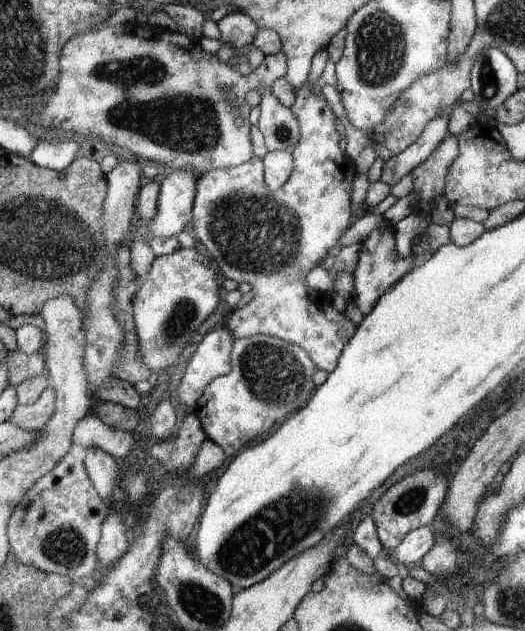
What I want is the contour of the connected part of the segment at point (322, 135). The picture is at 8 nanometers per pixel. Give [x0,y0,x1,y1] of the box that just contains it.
[192,83,358,374]

